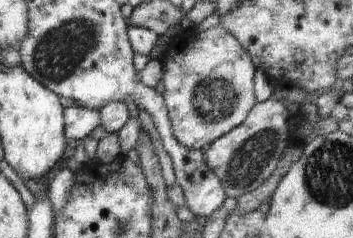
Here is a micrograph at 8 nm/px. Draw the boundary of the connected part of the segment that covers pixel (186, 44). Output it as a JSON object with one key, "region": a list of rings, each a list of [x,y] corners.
{"region":[[[218,26],[203,32],[197,31],[195,28],[190,28],[189,30],[182,31],[180,34],[174,36],[168,44],[166,44],[165,51],[162,56],[162,86],[164,90],[161,93],[163,99],[165,100],[165,105],[167,108],[167,115],[170,121],[171,131],[174,135],[174,138],[185,147],[189,149],[200,149],[204,150],[210,146],[216,139],[219,139],[221,136],[224,136],[227,132],[230,132],[232,129],[235,129],[237,126],[240,126],[248,116],[252,107],[257,103],[254,97],[254,74],[256,74],[256,67],[252,63],[251,56],[248,54],[247,50],[244,50],[244,47],[238,42],[238,39],[230,34],[224,27]]]}

